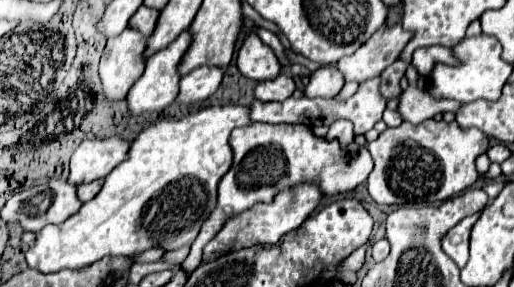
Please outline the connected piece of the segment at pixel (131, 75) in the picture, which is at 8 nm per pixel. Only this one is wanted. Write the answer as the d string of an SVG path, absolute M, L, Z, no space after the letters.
M126 28L118 38L110 38L100 60L100 82L108 102L124 100L128 90L142 76L142 50L146 38Z

